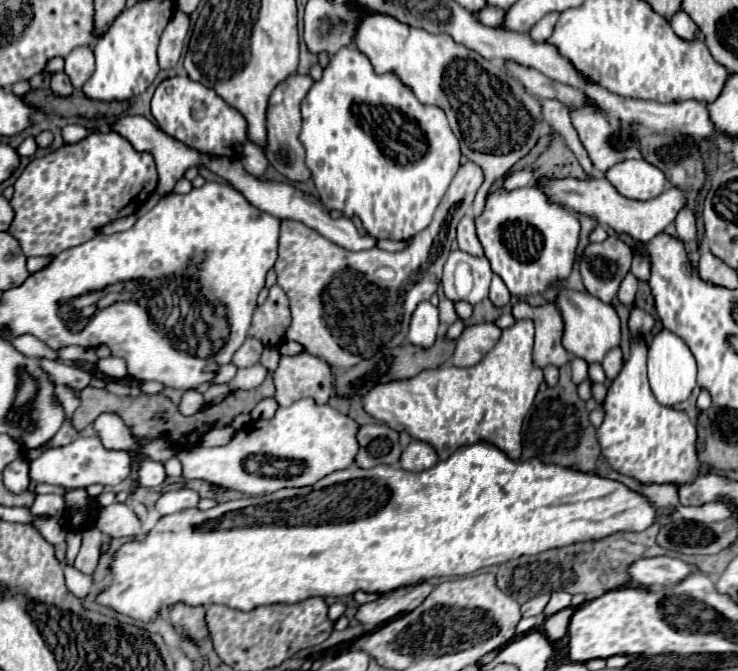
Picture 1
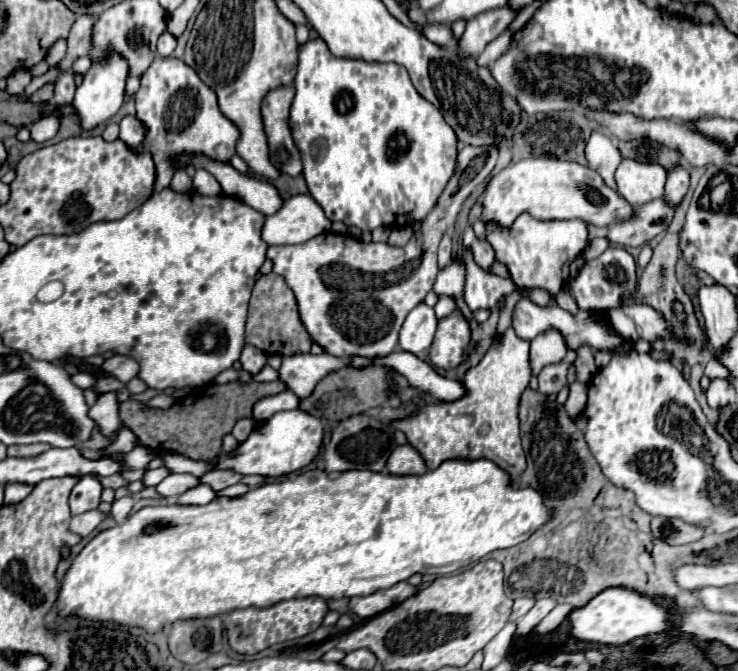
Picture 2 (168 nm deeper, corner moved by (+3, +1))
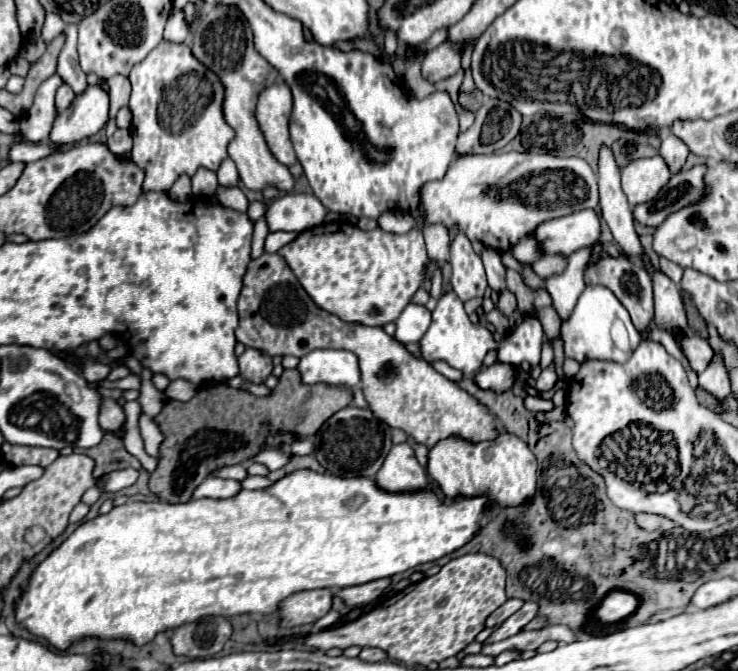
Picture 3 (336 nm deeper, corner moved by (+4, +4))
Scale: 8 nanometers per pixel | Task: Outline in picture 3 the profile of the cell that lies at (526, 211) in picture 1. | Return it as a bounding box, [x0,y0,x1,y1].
[533,211,599,255]

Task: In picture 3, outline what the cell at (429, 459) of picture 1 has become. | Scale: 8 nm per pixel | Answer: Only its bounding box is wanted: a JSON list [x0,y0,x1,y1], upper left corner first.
[375,443,427,491]

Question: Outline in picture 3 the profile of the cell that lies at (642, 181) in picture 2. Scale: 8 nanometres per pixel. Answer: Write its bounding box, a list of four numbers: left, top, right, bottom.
[621,155,671,207]

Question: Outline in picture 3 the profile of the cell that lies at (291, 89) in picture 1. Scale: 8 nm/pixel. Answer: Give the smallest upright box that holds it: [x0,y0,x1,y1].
[257,81,297,167]

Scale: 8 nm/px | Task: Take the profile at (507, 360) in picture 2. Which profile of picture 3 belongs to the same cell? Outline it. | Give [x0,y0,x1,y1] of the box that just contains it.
[427,431,537,507]

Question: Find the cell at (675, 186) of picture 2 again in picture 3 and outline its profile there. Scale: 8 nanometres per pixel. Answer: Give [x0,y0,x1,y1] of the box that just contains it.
[659,135,689,175]

